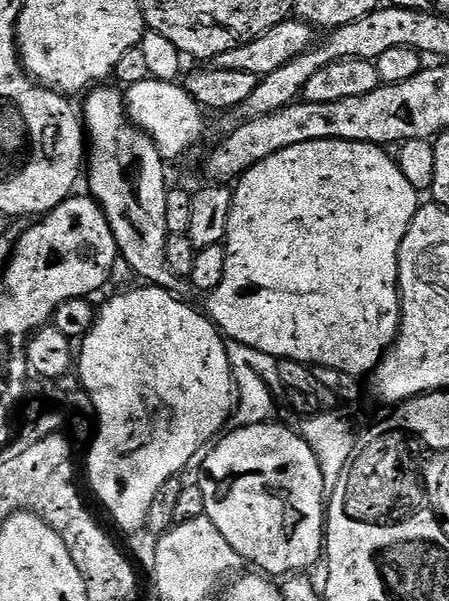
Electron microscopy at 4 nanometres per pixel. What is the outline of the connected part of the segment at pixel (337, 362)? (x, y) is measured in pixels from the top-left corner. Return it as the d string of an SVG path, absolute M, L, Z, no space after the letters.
M349 140L302 142L298 146L286 146L286 150L278 150L278 154L270 154L270 158L250 166L250 170L243 172L240 179L235 181L226 270L222 282L210 296L216 304L206 308L212 323L229 341L237 340L248 348L257 348L280 360L295 360L305 366L347 372L353 378L360 378L363 372L375 373L376 367L400 335L400 247L414 214L422 207L422 199L416 193L419 192L417 185L412 184L406 174L402 174L399 163L384 152L387 151L381 145L359 144Z

